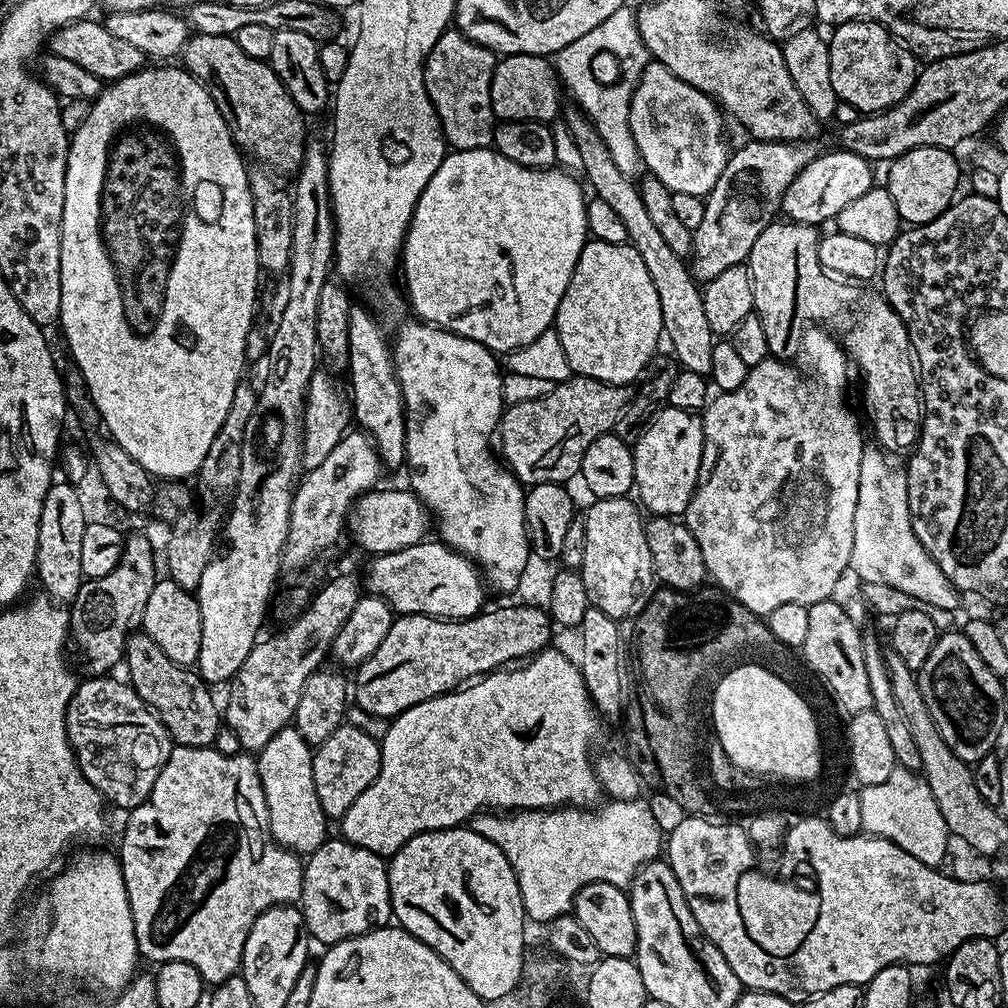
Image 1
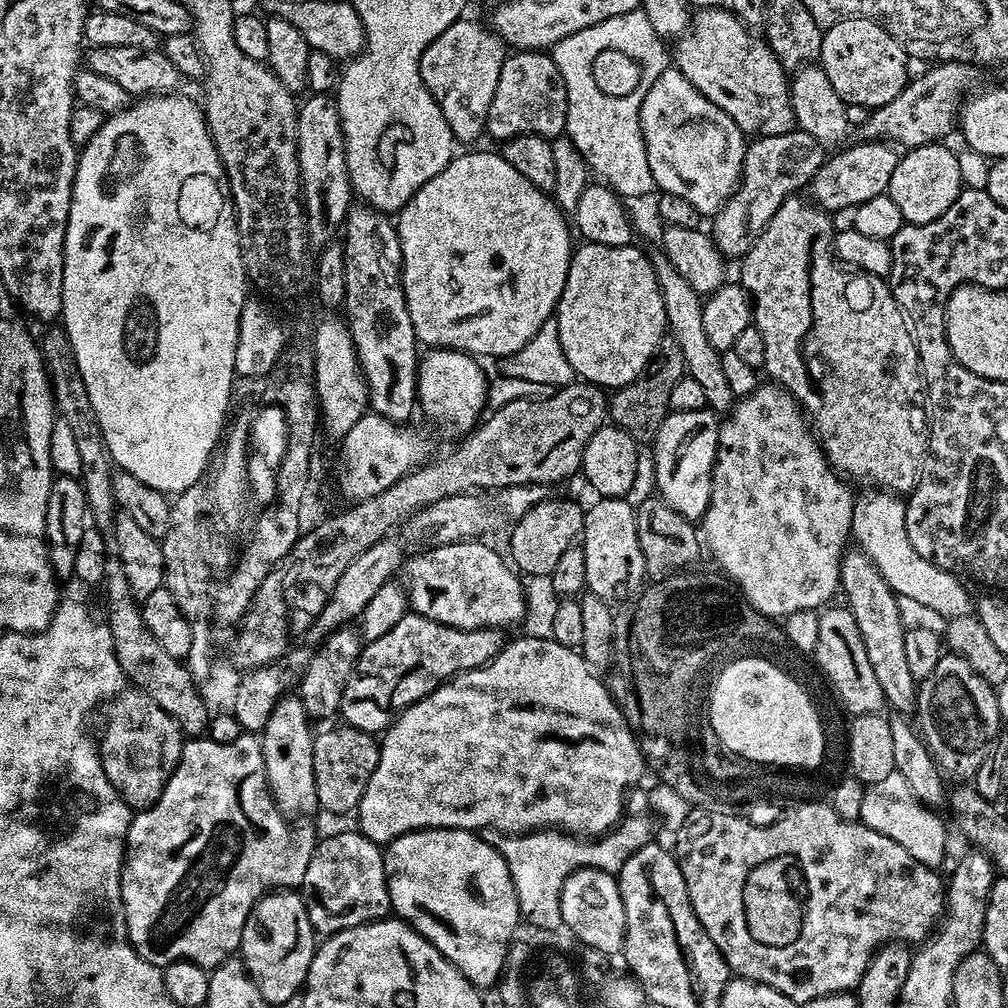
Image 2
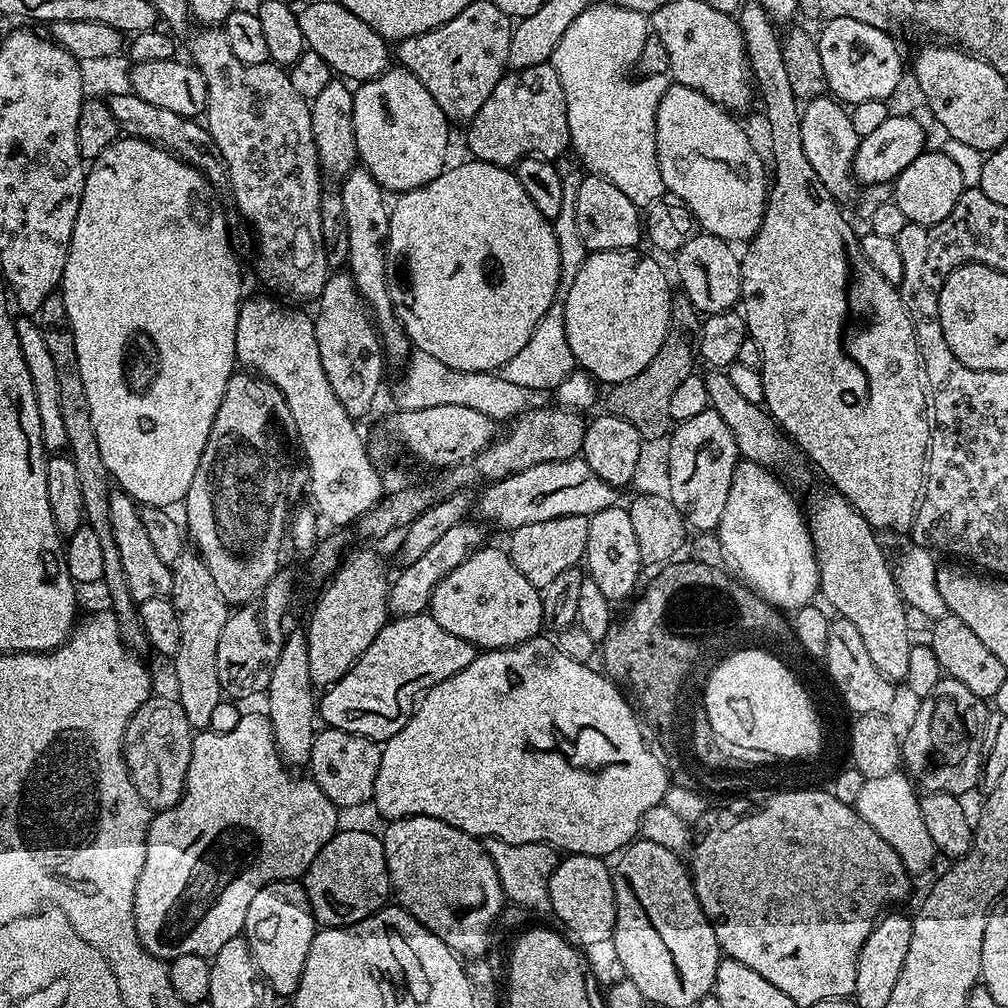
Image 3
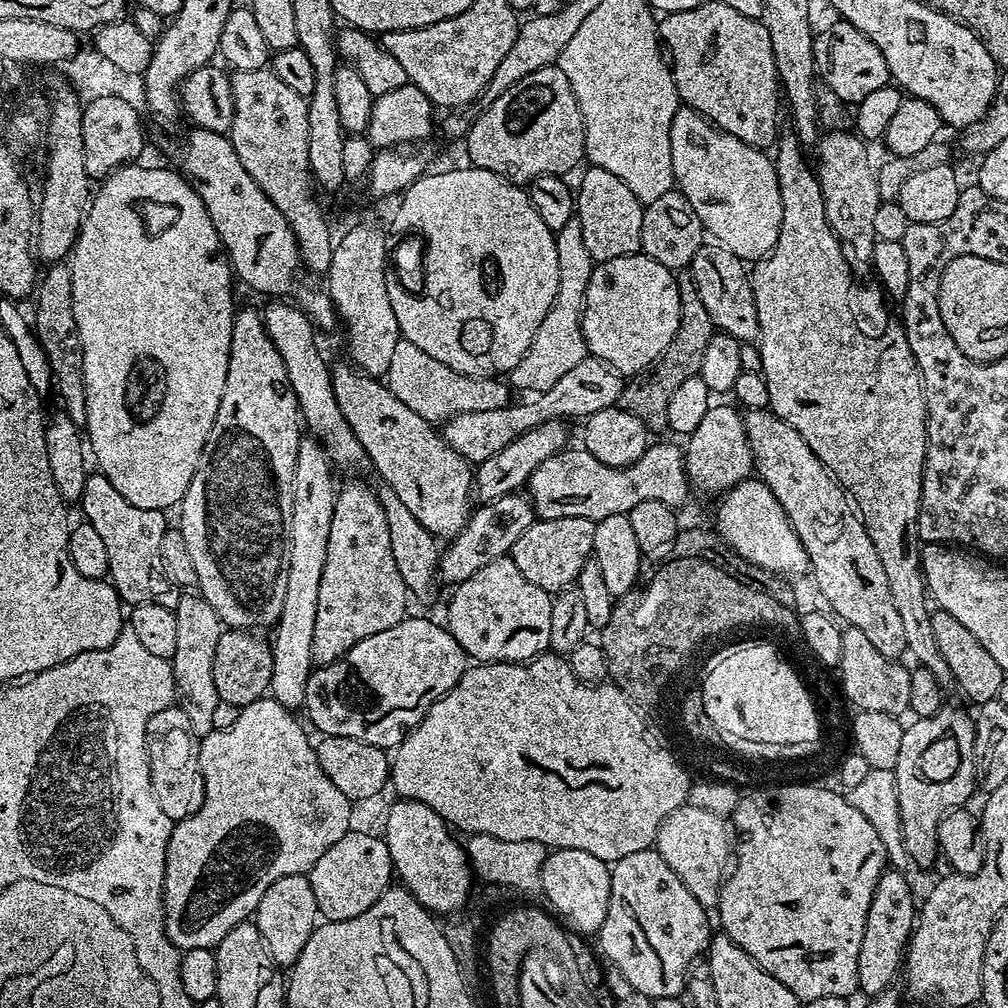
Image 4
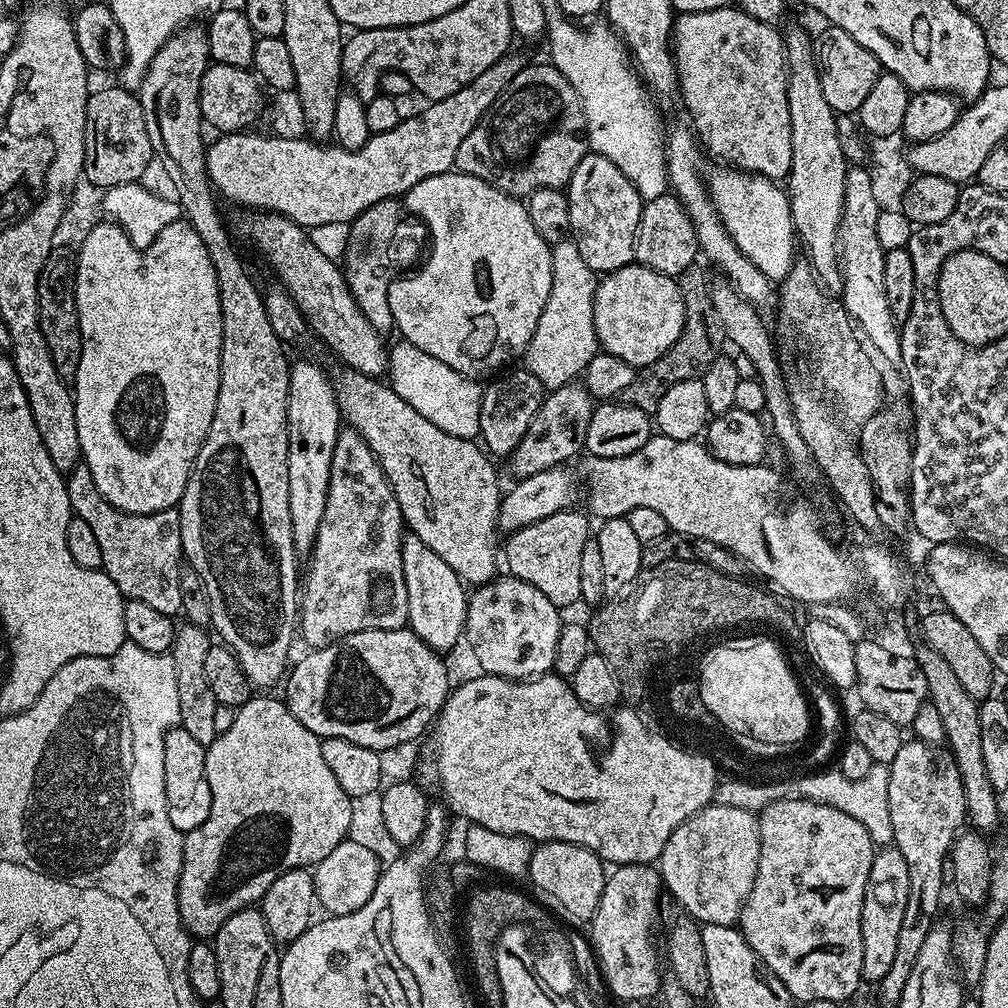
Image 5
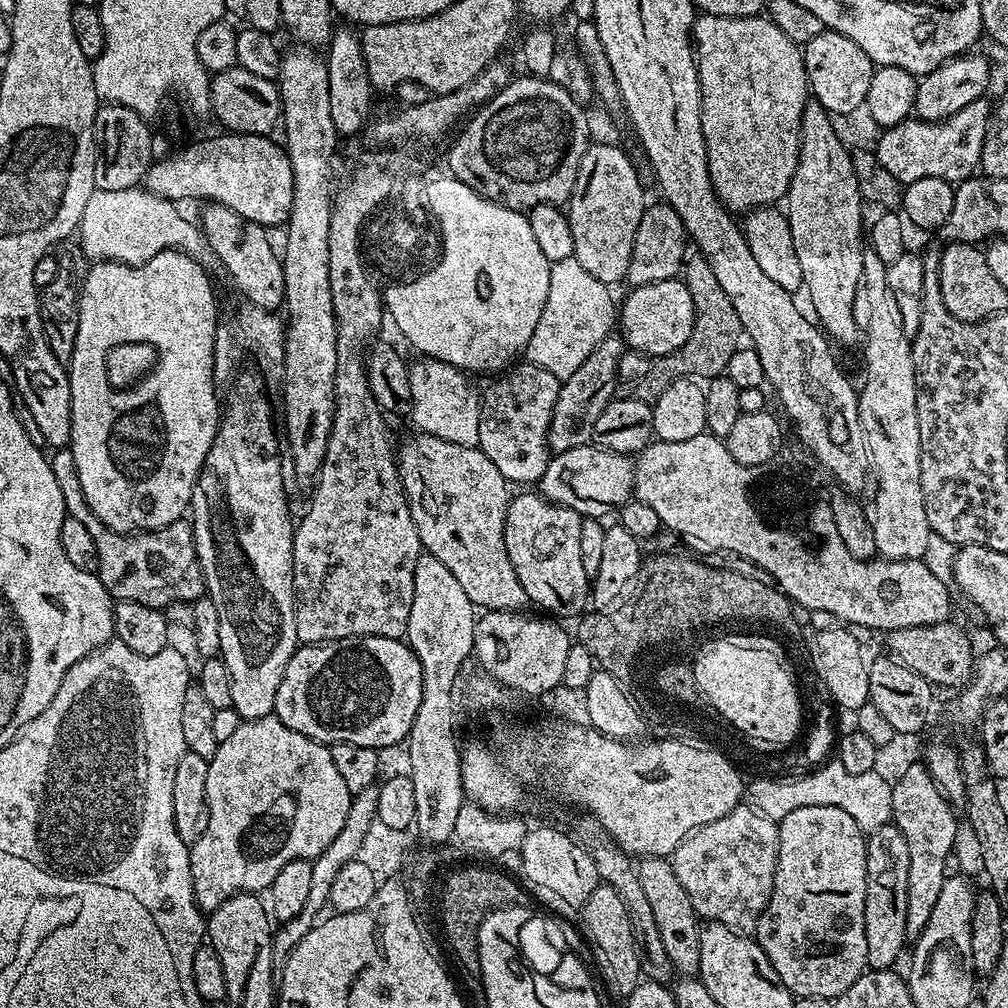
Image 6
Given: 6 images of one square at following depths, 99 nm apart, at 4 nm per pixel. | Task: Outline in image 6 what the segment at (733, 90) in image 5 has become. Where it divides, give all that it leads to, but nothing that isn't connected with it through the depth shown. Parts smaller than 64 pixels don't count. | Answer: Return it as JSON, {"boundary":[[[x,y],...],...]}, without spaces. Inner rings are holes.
{"boundary":[[[764,14],[742,18],[697,15],[692,24],[692,42],[702,98],[702,134],[712,188],[733,214],[747,214],[783,201],[798,166],[802,110],[810,99],[801,45],[786,38],[776,23]]]}

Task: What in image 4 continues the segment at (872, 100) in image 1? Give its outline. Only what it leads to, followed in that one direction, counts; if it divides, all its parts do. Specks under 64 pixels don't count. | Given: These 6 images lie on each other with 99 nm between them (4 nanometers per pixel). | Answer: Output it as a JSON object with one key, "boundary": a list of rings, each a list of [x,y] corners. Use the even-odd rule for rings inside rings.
{"boundary":[[[839,18],[833,21],[829,28],[824,28],[821,32],[819,29],[812,41],[816,71],[819,79],[834,90],[838,98],[856,106],[868,94],[889,83],[886,58],[882,58],[882,50],[878,50],[878,46],[874,46],[874,42],[870,42],[862,30]]]}

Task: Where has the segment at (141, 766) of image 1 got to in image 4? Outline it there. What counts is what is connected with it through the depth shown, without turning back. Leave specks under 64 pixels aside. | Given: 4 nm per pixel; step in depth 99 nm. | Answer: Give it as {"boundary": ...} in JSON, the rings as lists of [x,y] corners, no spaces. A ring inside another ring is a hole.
{"boundary":[[[178,706],[158,710],[148,723],[146,747],[148,749],[148,765],[150,766],[150,786],[154,790],[154,798],[158,802],[158,806],[162,806],[162,814],[166,814],[166,818],[170,818],[173,822],[193,816],[202,804],[204,780],[198,775],[200,749],[198,738],[190,730],[190,718],[186,718],[186,714],[182,714],[182,710]]]}

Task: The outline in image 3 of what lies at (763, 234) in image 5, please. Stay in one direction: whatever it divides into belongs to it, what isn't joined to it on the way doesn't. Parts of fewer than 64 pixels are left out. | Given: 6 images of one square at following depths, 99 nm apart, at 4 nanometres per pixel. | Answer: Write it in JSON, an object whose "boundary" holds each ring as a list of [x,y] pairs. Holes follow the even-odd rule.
{"boundary":[[[675,82],[669,83],[668,89],[664,91],[662,94],[662,102],[658,102],[658,114],[656,115],[656,149],[658,150],[658,170],[662,174],[662,182],[664,183],[665,189],[667,191],[674,193],[678,198],[682,198],[682,202],[686,202],[686,206],[688,209],[692,211],[692,218],[696,221],[697,225],[703,231],[709,232],[712,236],[717,236],[718,238],[722,238],[723,240],[727,240],[729,242],[737,242],[736,240],[742,240],[742,242],[748,242],[752,239],[752,237],[755,235],[755,233],[758,231],[760,223],[763,222],[763,214],[764,214],[764,208],[767,206],[767,200],[768,200],[768,192],[769,192],[769,185],[770,185],[770,176],[769,173],[766,171],[764,173],[764,162],[766,166],[766,160],[764,157],[764,160],[762,157],[759,156],[758,153],[756,153],[756,148],[754,145],[752,145],[752,140],[750,137],[747,136],[746,133],[744,133],[744,128],[742,125],[739,124],[737,117],[733,115],[733,113],[718,107],[716,103],[711,100],[710,98],[706,98],[706,94],[702,94],[698,90],[694,90],[690,86],[682,86],[681,84],[677,84]]]}

